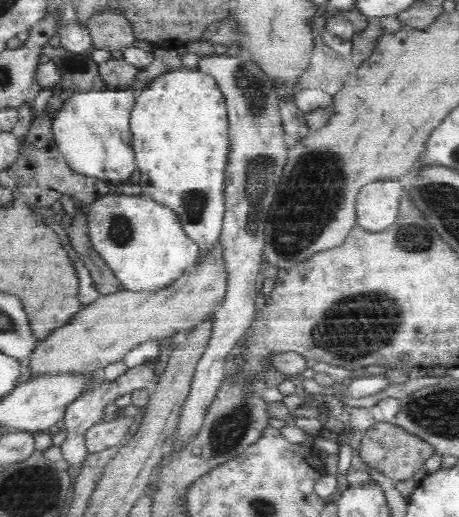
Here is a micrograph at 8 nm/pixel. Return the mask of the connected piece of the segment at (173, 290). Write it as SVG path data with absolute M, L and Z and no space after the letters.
M222 235L197 256L197 260L185 268L185 272L175 278L173 282L165 284L163 288L149 288L149 290L127 290L100 295L98 299L85 306L65 326L57 328L44 342L38 344L34 353L26 360L26 365L31 370L31 375L45 374L45 372L79 372L79 370L104 369L108 364L123 360L124 356L135 346L153 341L159 342L165 338L173 337L181 332L182 335L192 328L198 327L206 320L212 320L216 310L225 298L228 284L229 271L224 255Z

